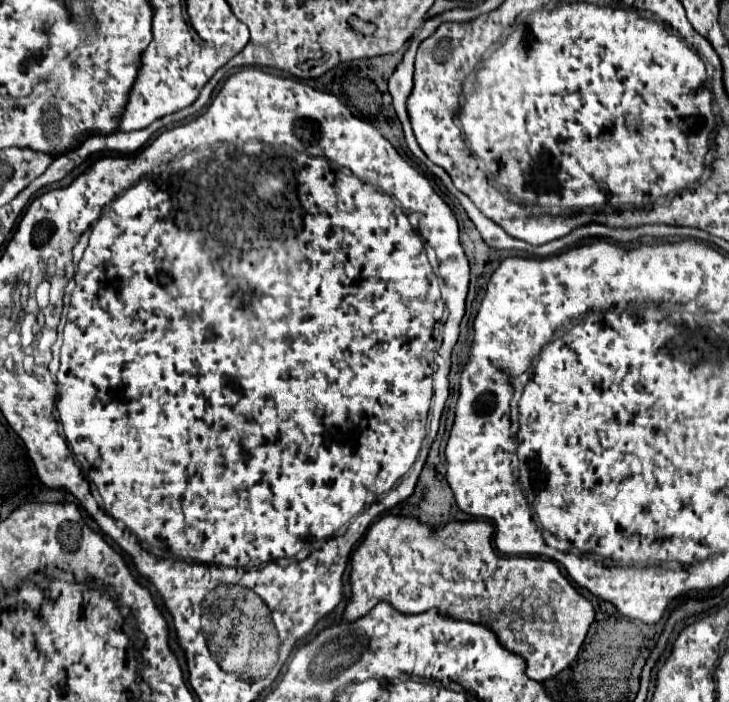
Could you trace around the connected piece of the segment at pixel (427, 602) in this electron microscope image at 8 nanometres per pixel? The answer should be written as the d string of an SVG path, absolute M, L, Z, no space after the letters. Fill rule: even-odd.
M385 515L377 523L373 523L367 533L375 533L375 537L365 537L351 557L351 575L349 575L351 597L341 615L341 623L357 621L359 617L367 615L381 601L391 603L397 611L405 615L437 609L445 617L491 627L499 643L507 651L525 659L525 673L529 679L537 683L543 683L545 679L555 677L565 667L569 667L569 663L577 657L585 641L585 635L595 619L595 609L591 601L585 599L561 575L555 561L541 559L541 557L515 557L515 555L499 553L491 541L493 537L491 523L479 521L479 519L477 521L452 521L441 529L435 529L427 523L421 523L417 517ZM535 597L543 599L543 601L535 601L537 605L541 605L537 611L533 611L531 607L533 603L531 599ZM513 611L517 613L515 617L511 617Z

